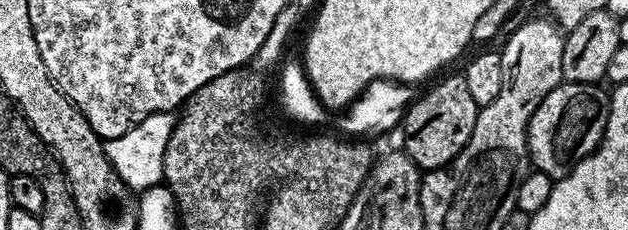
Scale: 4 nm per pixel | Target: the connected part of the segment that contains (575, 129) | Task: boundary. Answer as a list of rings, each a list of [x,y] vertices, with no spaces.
[[[567,82],[555,87],[535,108],[529,121],[529,161],[538,170],[542,170],[548,178],[565,178],[577,163],[582,162],[594,148],[603,140],[603,132],[607,128],[609,119],[609,99],[611,97],[604,85],[592,82]]]

